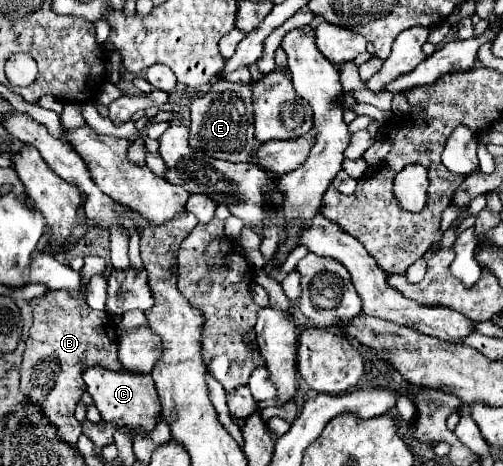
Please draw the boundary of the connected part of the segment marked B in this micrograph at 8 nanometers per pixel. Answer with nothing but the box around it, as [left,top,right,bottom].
[21,291,121,447]

